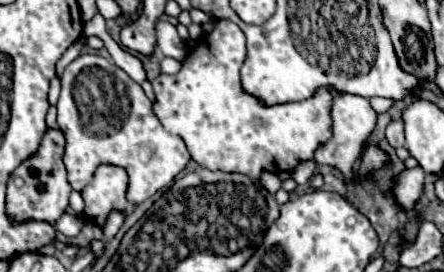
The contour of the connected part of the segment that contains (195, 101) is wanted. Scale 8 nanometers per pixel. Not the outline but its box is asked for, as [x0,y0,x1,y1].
[152,20,338,178]

